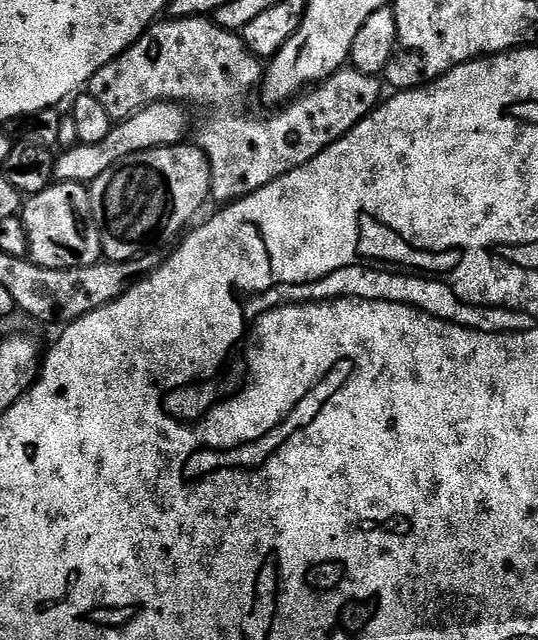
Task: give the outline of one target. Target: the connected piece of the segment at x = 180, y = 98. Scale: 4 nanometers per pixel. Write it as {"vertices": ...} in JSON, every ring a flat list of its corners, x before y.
{"vertices":[[206,16,162,21,155,21,124,53,97,70,90,77,88,92,100,100,100,105,108,111,110,121,114,124,130,118,137,110,151,106,154,102,195,106,198,109,196,145,210,161,210,193,218,204,229,204,239,198,246,198,289,170,308,164,308,160,320,156,320,152,345,136,357,122,363,122,383,101,383,83,375,75,343,68,328,75,301,96,287,101,283,110,274,110,270,115,249,114,246,111,246,97,253,92,257,82,259,85,263,81,264,66,258,55,246,46,241,33,225,30]]}

